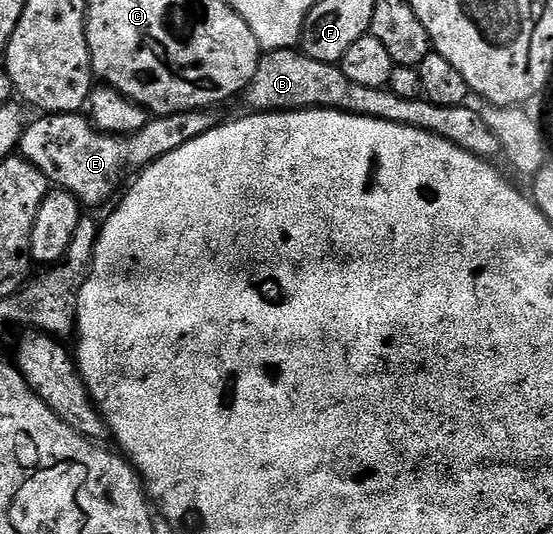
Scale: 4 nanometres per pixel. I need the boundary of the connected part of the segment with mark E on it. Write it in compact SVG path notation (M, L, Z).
M201 108L154 116L147 119L143 128L129 134L100 132L89 115L82 112L42 114L37 117L39 120L31 119L27 123L16 152L23 160L36 166L36 170L40 170L55 189L71 192L79 204L90 209L104 203L117 190L122 175L129 168L147 168L153 160L172 154L172 150L180 150L184 142L192 142L192 138L217 128L224 120L220 113L218 108Z

